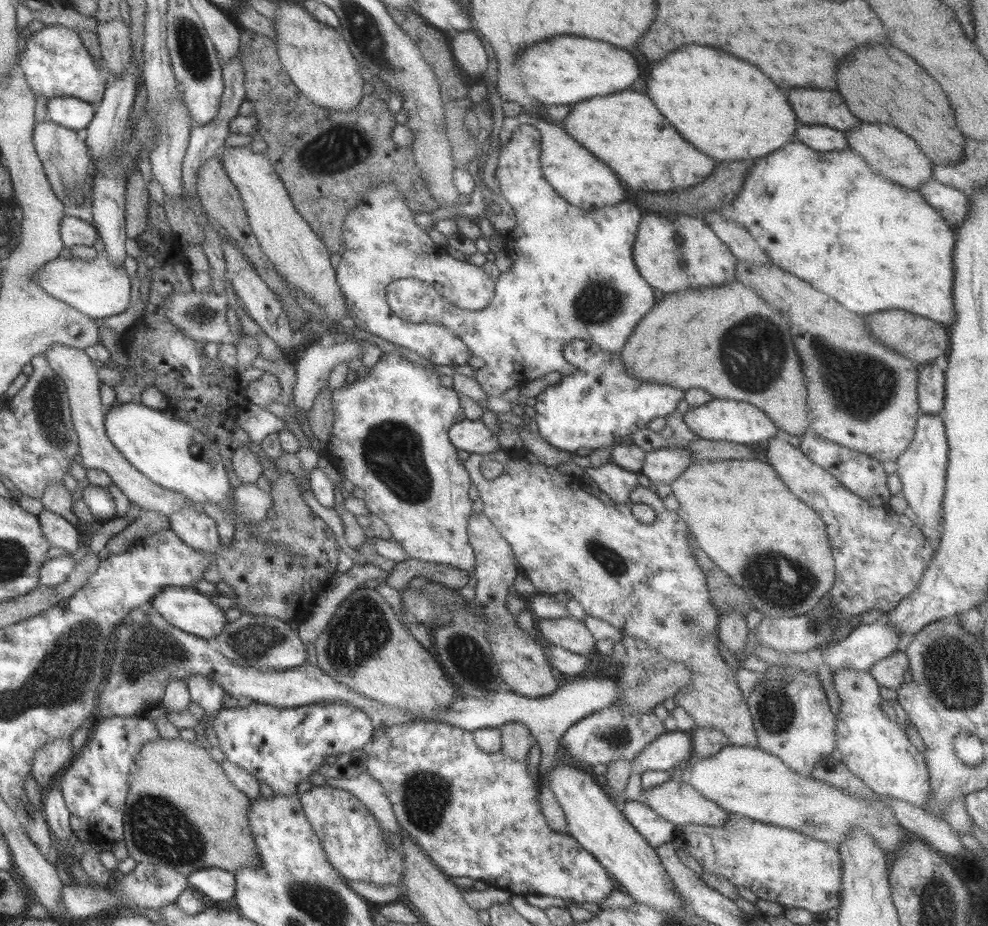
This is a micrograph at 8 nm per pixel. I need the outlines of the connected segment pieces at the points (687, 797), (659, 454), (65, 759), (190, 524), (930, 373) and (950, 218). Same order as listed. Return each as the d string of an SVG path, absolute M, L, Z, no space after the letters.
M670 780L655 786L654 788L644 789L641 797L638 799L642 803L647 804L656 814L665 818L668 822L681 827L685 824L695 825L723 825L729 817L721 806L712 802L708 798L704 798L689 782L680 780Z
M663 447L656 451L647 452L641 473L648 477L652 484L666 482L670 485L692 463L694 463L692 453L686 451L686 448Z
M70 736L55 738L35 754L31 775L44 791L52 785L54 776L68 768L76 756L70 741Z
M196 505L185 506L170 518L170 529L187 546L202 554L213 554L220 547L216 522Z
M934 361L918 369L917 400L921 414L943 414L945 380L945 372Z
M927 180L917 192L953 226L959 225L969 211L967 194L939 180Z

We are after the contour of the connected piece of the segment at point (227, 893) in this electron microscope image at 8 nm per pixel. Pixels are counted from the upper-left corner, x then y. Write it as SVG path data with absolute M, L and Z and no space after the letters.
M205 868L191 872L189 885L205 896L209 903L222 904L236 894L236 876L228 870Z

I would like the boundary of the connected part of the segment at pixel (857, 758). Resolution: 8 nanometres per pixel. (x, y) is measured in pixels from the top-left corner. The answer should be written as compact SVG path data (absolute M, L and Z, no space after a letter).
M852 670L836 671L833 674L833 683L841 698L841 711L836 719L836 755L845 764L852 774L861 778L878 796L886 795L899 801L906 801L924 808L929 801L930 773L922 751L908 739L906 731L892 722L882 712L880 685L870 672L858 672Z

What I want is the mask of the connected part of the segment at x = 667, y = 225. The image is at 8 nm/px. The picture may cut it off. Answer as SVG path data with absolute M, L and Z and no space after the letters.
M646 212L638 225L632 252L642 278L664 294L730 284L738 261L702 218L676 214Z

